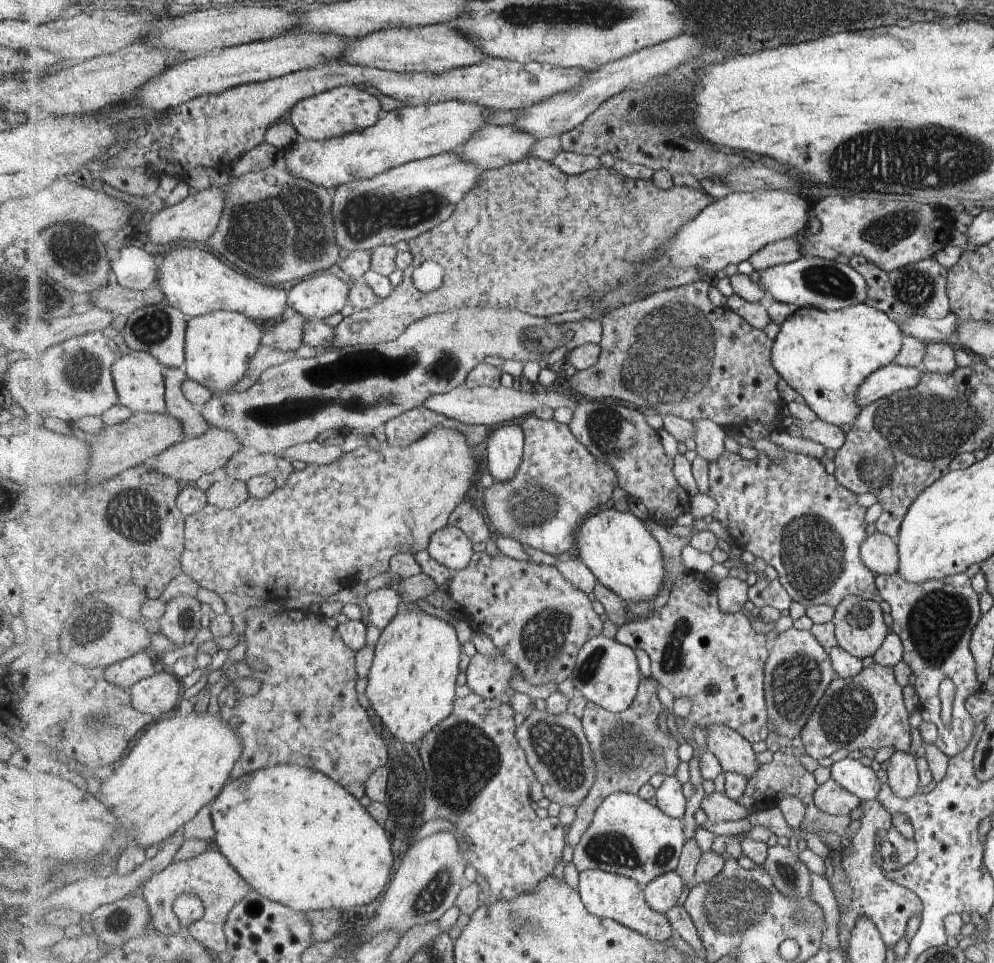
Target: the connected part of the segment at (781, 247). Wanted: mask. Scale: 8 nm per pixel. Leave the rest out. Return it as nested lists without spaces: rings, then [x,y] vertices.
[[[792,237],[765,246],[759,253],[753,254],[749,262],[754,271],[761,272],[770,267],[793,263],[801,258],[799,238]]]

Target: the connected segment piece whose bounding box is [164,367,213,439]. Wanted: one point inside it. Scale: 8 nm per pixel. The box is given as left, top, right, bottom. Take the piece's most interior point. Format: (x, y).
(193, 424)

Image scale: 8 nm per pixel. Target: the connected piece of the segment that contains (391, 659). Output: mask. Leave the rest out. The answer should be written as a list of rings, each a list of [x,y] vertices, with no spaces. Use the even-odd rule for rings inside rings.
[[[401,607],[396,618],[383,630],[374,650],[374,664],[365,693],[376,714],[391,734],[403,744],[419,746],[428,733],[453,714],[457,700],[457,676],[463,654],[457,630],[446,620],[431,616],[429,612],[411,612]]]

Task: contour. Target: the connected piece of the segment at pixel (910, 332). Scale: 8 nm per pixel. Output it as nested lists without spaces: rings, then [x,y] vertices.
[[[949,312],[943,319],[929,319],[925,316],[913,316],[900,321],[898,328],[905,336],[911,336],[920,340],[921,343],[947,343],[956,345],[956,317]]]

